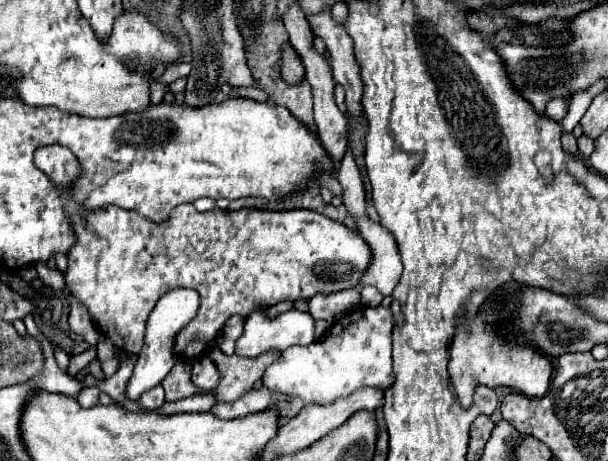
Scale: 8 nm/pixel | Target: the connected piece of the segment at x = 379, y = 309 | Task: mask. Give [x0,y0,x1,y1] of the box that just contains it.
[262,306,394,420]

